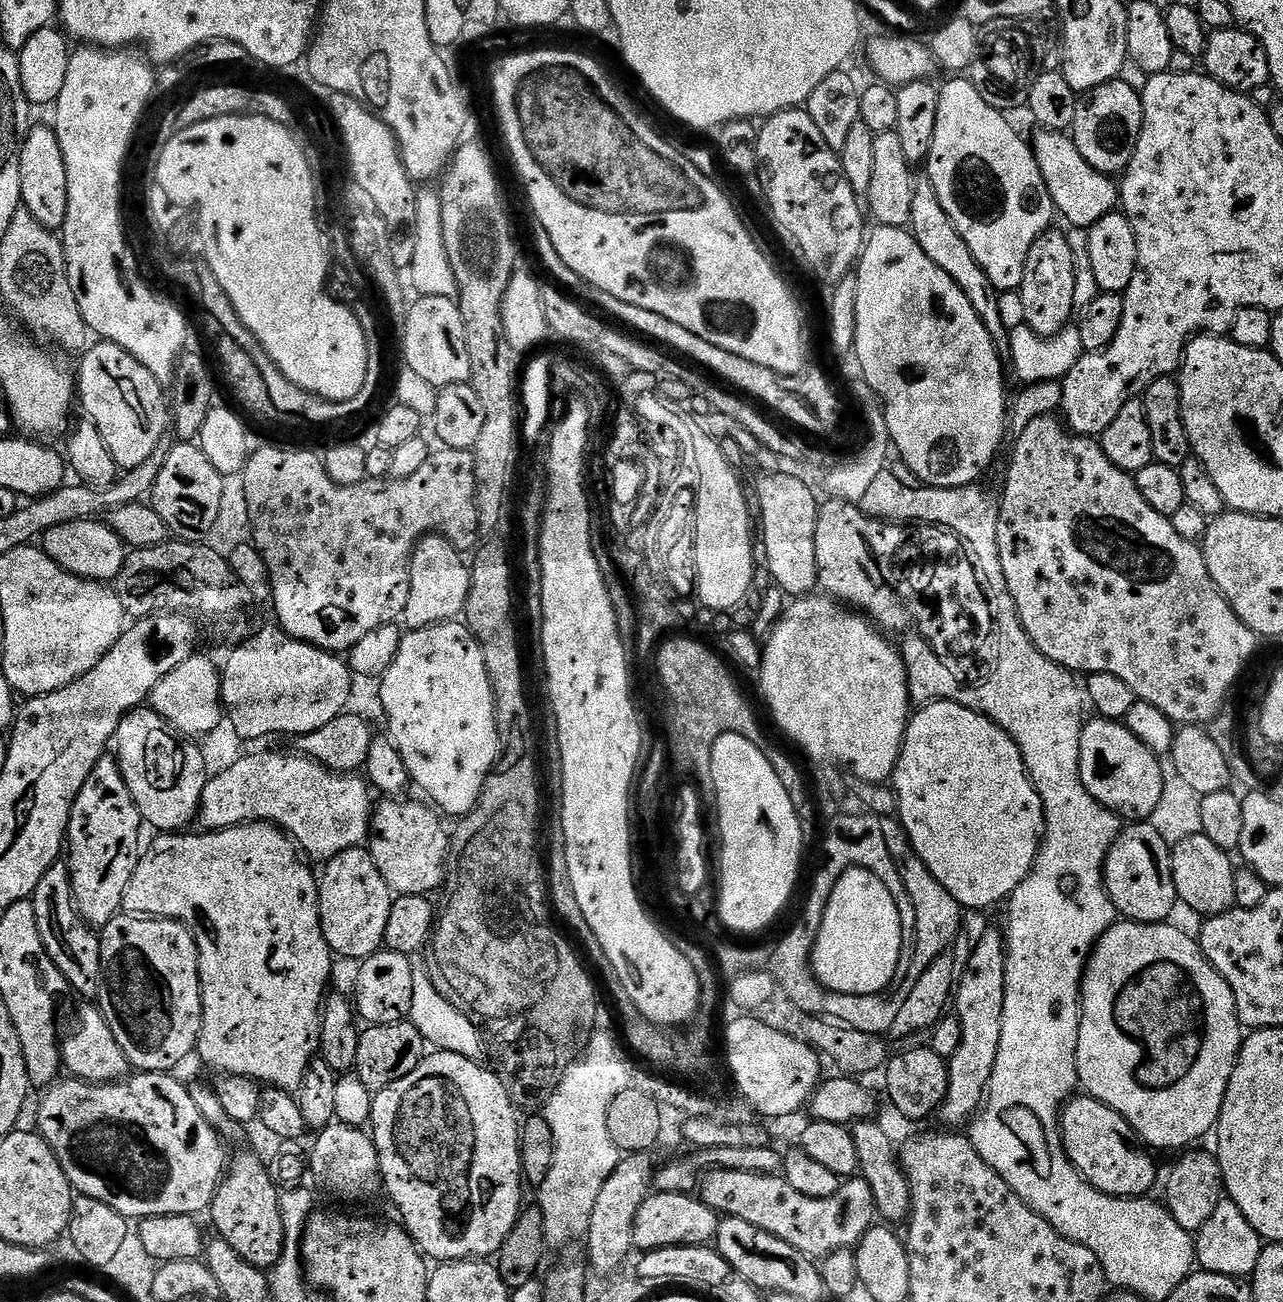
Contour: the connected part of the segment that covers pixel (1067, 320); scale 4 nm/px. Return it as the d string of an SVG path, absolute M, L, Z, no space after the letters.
M1056 231L1043 232L1034 246L1030 246L1026 270L1018 289L1022 306L1026 309L1025 325L1034 334L1046 337L1054 336L1071 325L1077 311L1074 306L1074 253L1070 250L1067 235Z

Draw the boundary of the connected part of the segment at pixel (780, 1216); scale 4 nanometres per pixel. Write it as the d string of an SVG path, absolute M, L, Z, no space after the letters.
M715 1169L700 1180L698 1196L704 1201L704 1205L721 1217L742 1218L742 1222L750 1222L750 1226L758 1226L758 1230L766 1230L782 1238L782 1242L794 1246L794 1250L809 1258L823 1258L831 1252L855 1249L874 1224L872 1191L867 1180L863 1178L845 1179L838 1191L830 1194L830 1198L806 1198L806 1194L798 1194L798 1190L794 1190L794 1186L790 1186L790 1182L786 1182L780 1174L764 1175L758 1172L746 1173L742 1170Z

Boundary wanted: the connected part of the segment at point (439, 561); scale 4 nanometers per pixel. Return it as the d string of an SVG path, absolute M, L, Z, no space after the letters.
M429 534L417 544L416 553L412 555L410 568L410 594L402 617L402 624L405 629L413 630L429 628L435 624L446 624L455 621L463 613L464 603L468 601L470 594L472 573L466 560L460 556L463 556L461 549L455 548L446 537L439 534Z

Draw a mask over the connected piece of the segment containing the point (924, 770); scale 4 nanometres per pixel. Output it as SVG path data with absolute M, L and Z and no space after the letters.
M937 700L929 702L919 709L920 712L908 721L908 729L904 735L904 745L900 751L900 757L890 777L891 787L896 794L896 810L900 825L908 835L908 841L912 843L913 850L922 858L922 862L938 878L938 882L949 894L960 903L961 909L988 908L991 904L1007 901L1013 890L1032 872L1036 856L1040 852L1040 842L1044 838L1044 803L1038 794L1038 790L1032 785L1028 777L1028 771L1024 765L1022 754L1018 746L1010 737L997 726L993 720L980 712L970 710L966 706L956 703L954 700Z

